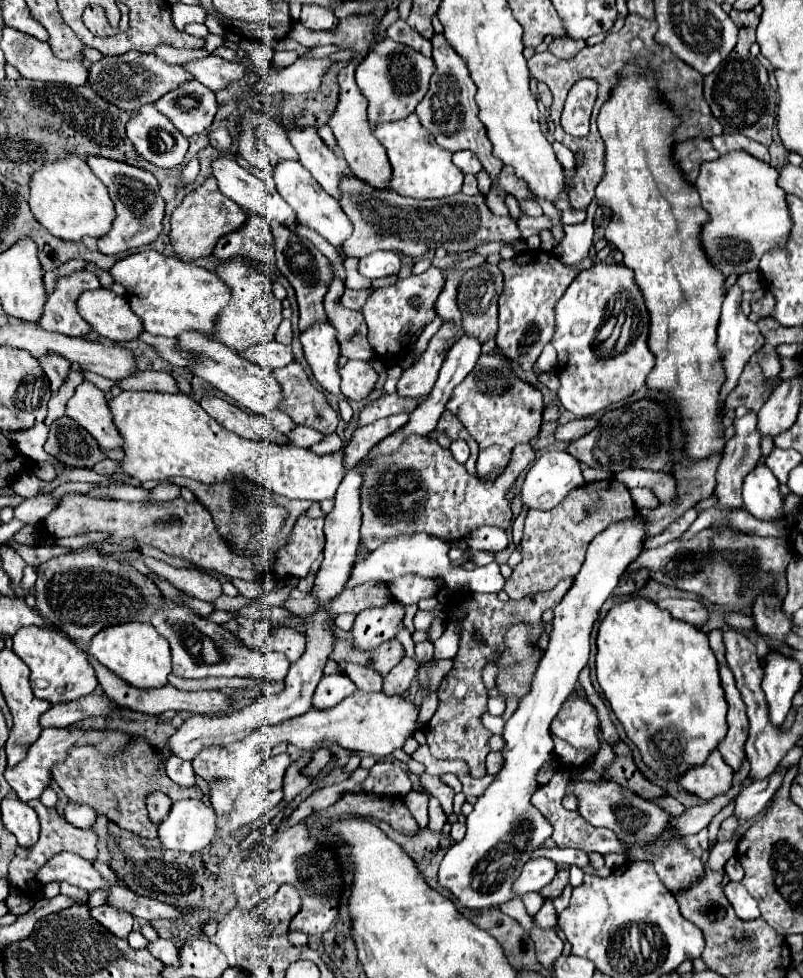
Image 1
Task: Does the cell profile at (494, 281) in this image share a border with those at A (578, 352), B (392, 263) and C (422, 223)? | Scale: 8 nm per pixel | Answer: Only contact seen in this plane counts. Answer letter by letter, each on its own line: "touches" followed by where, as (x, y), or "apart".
A: apart
B: apart
C: apart

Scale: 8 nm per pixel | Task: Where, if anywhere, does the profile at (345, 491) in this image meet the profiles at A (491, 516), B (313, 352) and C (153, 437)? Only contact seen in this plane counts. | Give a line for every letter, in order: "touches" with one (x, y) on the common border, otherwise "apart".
A: touches (359, 501)
B: apart
C: touches (338, 485)

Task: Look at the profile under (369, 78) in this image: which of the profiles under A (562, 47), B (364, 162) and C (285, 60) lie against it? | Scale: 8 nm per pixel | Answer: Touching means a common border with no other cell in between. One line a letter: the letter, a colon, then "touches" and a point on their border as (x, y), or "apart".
A: apart
B: touches (361, 93)
C: apart

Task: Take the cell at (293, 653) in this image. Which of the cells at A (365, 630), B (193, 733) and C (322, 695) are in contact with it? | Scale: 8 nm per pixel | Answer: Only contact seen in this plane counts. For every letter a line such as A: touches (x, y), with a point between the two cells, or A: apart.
A: apart
B: touches (303, 653)
C: apart

